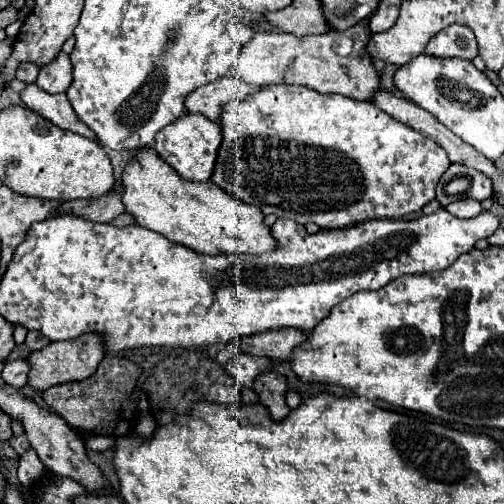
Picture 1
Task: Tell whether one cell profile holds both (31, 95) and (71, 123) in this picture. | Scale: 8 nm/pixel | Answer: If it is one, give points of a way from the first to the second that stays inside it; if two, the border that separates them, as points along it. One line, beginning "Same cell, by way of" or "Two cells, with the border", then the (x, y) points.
Same cell, by way of (63, 122)

